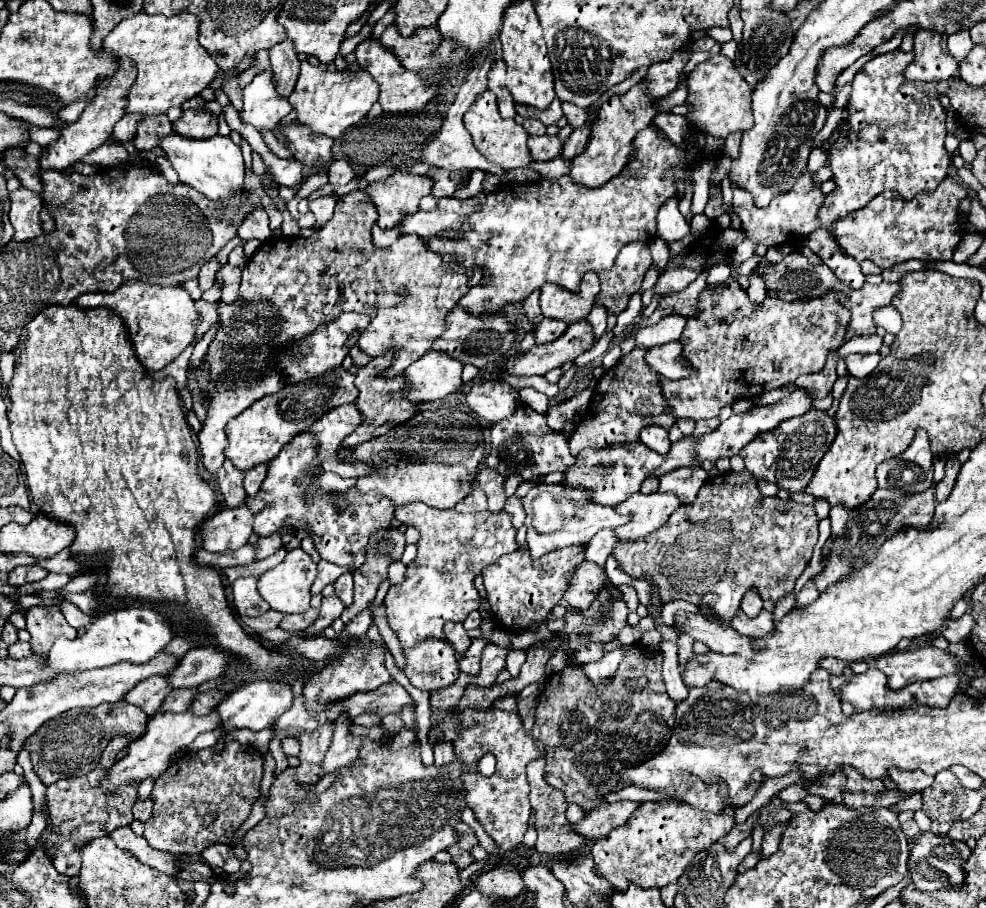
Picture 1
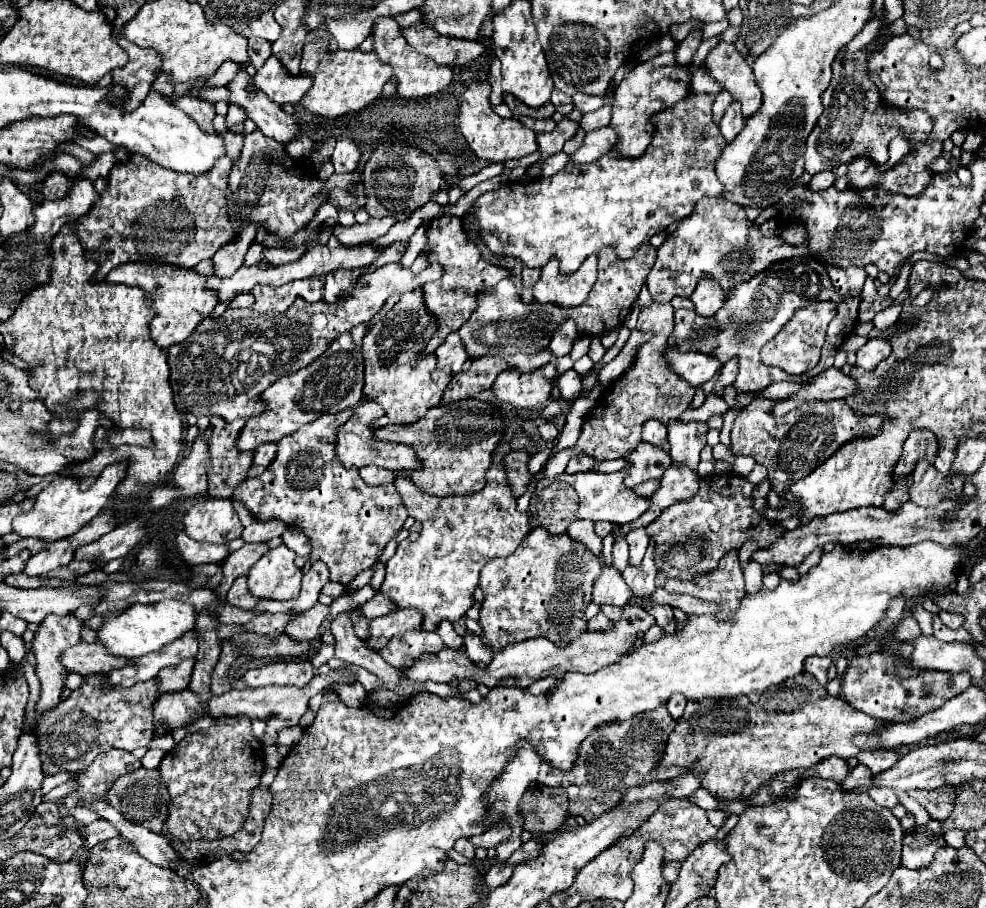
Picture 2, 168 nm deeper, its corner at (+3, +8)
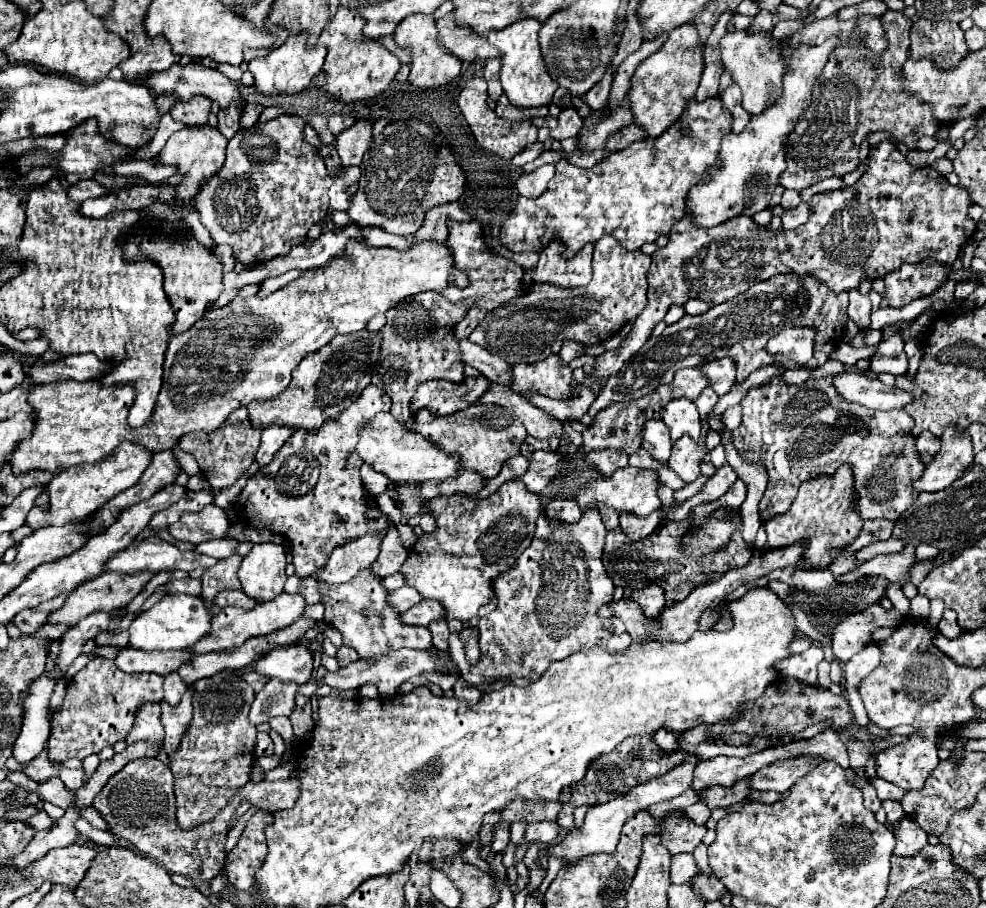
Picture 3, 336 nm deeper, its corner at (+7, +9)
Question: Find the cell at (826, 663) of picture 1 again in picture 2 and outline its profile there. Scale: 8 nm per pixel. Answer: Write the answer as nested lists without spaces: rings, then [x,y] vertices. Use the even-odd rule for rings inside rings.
[[[811,656],[809,660],[805,660],[805,670],[809,674],[813,674],[823,686],[827,684],[827,668],[831,666],[831,656]]]

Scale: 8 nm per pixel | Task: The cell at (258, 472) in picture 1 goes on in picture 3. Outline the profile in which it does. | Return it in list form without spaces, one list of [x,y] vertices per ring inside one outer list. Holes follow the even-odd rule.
[[[265,427],[263,429],[263,435],[261,435],[261,445],[259,445],[259,451],[255,455],[255,461],[265,467],[273,455],[277,453],[277,449],[289,439],[289,435],[293,433],[295,429],[291,427]]]

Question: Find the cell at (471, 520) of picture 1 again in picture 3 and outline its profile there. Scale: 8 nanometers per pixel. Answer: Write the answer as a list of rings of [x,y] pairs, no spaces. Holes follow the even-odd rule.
[[[507,481],[485,499],[473,495],[439,495],[423,503],[419,483],[395,483],[393,493],[397,493],[395,505],[405,517],[421,515],[425,507],[437,523],[433,533],[423,533],[407,551],[399,573],[405,575],[405,585],[417,589],[421,599],[439,601],[449,611],[449,621],[469,621],[477,615],[479,607],[491,597],[491,579],[513,567],[517,557],[529,547],[535,521],[541,515],[539,497],[527,491],[521,481]]]

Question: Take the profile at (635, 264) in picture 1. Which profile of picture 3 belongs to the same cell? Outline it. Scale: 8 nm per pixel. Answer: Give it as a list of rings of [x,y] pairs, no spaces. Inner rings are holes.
[[[603,237],[594,245],[592,279],[587,287],[561,289],[551,283],[535,283],[523,295],[497,307],[497,311],[489,311],[469,339],[493,351],[493,355],[509,359],[509,365],[547,359],[559,353],[565,339],[581,345],[603,343],[645,309],[649,265],[651,257],[643,251],[629,251],[613,237]]]

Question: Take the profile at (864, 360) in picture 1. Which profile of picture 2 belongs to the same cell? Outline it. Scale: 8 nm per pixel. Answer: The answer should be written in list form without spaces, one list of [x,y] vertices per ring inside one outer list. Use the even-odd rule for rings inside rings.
[[[873,338],[863,348],[857,350],[857,366],[865,370],[875,370],[891,354],[891,344],[887,340]]]

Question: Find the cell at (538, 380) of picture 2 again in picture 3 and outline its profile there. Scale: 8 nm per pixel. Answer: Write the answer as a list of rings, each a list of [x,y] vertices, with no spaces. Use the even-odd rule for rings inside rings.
[[[551,355],[531,365],[513,365],[511,373],[511,391],[521,393],[521,397],[525,399],[529,399],[529,393],[539,393],[549,399],[573,395],[575,379],[571,375],[571,367],[563,363],[557,355]]]

